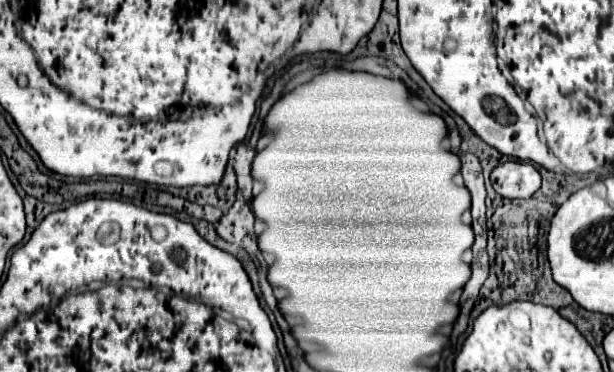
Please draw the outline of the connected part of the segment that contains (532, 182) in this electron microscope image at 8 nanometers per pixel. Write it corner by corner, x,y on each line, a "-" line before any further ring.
505,162
491,172
491,184
503,198
531,198
541,186
541,174
529,162

